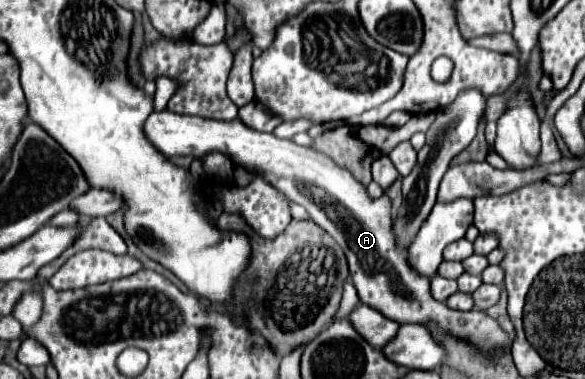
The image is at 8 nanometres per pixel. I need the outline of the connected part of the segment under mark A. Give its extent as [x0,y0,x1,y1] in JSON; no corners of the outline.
[144,109,508,351]

